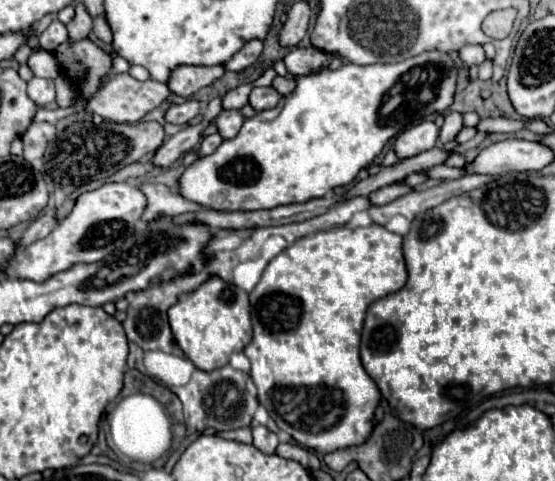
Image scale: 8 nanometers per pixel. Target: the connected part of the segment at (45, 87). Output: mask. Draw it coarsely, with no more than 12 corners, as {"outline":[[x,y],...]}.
{"outline":[[46,78],[28,82],[28,96],[38,106],[54,102],[54,82]]}

